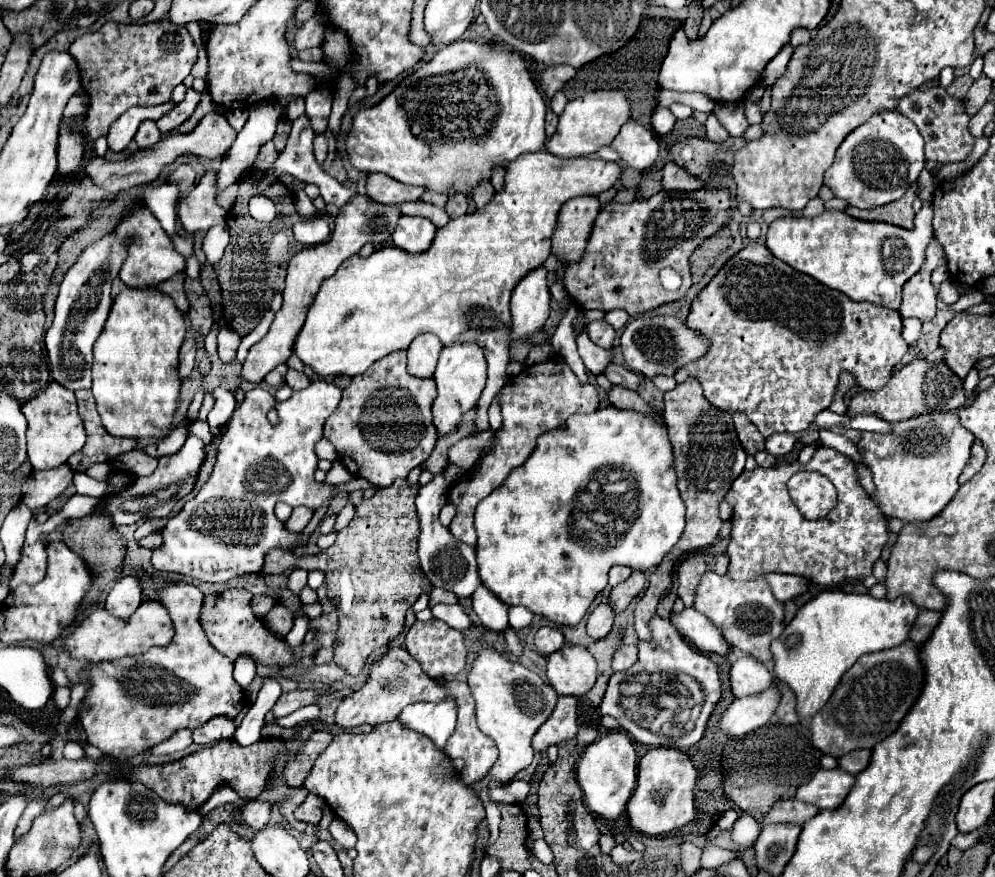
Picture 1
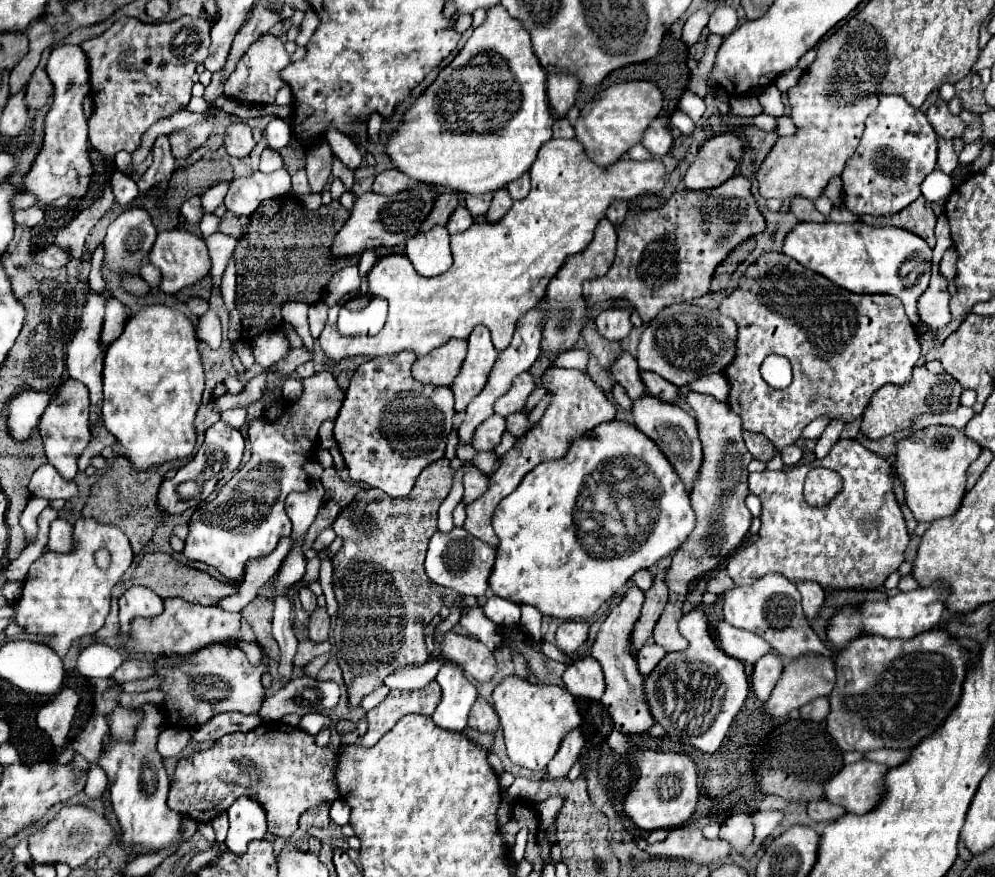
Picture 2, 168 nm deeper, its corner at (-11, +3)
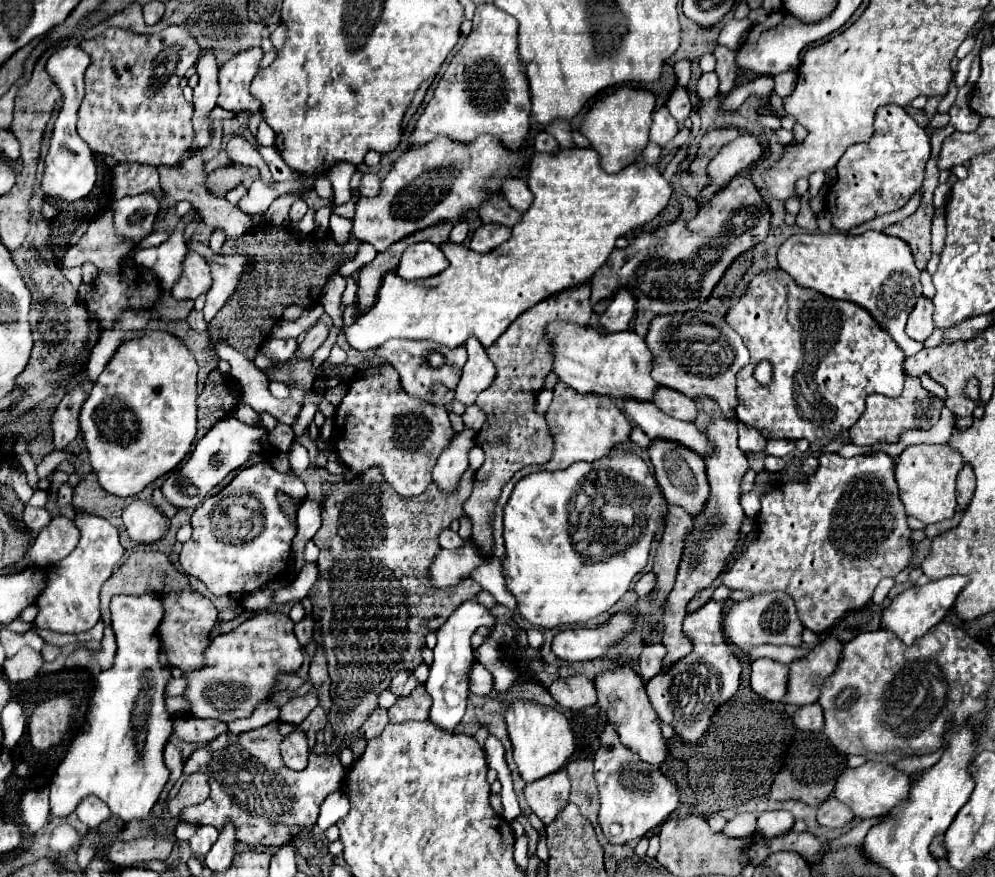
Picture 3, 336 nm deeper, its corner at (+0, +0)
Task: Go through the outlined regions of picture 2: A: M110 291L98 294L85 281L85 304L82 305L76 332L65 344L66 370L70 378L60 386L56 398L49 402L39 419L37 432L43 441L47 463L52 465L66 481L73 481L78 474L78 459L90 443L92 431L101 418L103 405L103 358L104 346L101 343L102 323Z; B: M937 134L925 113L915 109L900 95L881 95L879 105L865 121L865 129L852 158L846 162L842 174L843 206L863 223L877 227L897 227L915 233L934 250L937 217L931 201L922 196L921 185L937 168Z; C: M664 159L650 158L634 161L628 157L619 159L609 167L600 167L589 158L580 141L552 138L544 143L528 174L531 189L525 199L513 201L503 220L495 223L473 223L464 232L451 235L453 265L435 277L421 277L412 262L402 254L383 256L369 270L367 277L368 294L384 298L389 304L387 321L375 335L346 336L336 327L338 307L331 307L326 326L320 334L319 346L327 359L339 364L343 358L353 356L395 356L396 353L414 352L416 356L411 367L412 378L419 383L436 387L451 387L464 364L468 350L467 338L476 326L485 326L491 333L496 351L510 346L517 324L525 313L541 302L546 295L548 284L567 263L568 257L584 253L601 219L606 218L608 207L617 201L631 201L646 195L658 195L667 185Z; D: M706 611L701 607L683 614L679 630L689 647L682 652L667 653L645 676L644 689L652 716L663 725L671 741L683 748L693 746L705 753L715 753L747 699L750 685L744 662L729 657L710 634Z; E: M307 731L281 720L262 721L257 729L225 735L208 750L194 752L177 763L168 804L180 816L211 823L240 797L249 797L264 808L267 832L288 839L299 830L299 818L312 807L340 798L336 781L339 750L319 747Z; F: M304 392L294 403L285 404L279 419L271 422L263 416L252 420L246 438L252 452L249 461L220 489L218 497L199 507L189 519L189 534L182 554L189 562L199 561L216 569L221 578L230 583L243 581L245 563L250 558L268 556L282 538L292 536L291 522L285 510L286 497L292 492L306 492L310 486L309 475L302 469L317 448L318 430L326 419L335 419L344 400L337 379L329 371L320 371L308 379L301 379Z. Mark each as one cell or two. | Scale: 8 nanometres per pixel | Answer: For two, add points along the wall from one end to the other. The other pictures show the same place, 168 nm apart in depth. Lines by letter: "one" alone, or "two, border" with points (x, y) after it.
A: two, border (70, 378), (74, 378), (87, 388), (89, 403), (88, 426), (91, 429)
B: two, border (921, 196), (906, 207), (890, 215), (863, 215), (860, 219)
C: two, border (466, 340), (464, 338), (451, 338), (425, 355), (417, 356)
D: one
E: one
F: one

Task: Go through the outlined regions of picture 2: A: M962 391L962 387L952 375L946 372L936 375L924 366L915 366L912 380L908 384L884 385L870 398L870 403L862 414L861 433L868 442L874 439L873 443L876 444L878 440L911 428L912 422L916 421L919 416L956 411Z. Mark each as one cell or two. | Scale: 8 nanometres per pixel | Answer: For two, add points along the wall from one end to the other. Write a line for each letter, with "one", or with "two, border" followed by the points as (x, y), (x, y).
A: one

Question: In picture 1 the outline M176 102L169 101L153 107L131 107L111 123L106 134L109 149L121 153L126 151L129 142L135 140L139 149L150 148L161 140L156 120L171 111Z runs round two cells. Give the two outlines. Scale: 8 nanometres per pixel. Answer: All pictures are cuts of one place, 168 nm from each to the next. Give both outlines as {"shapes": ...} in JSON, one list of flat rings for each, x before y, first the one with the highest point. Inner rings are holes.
{"shapes":[[[169,101,153,107,131,107,123,112,111,123,109,133,106,134,109,149,121,153,126,151,129,142,134,140,137,129,144,120,156,121,171,111,176,102]],[[144,120,137,129,134,140,139,149,150,148,161,140,163,133,159,131,156,121]]]}

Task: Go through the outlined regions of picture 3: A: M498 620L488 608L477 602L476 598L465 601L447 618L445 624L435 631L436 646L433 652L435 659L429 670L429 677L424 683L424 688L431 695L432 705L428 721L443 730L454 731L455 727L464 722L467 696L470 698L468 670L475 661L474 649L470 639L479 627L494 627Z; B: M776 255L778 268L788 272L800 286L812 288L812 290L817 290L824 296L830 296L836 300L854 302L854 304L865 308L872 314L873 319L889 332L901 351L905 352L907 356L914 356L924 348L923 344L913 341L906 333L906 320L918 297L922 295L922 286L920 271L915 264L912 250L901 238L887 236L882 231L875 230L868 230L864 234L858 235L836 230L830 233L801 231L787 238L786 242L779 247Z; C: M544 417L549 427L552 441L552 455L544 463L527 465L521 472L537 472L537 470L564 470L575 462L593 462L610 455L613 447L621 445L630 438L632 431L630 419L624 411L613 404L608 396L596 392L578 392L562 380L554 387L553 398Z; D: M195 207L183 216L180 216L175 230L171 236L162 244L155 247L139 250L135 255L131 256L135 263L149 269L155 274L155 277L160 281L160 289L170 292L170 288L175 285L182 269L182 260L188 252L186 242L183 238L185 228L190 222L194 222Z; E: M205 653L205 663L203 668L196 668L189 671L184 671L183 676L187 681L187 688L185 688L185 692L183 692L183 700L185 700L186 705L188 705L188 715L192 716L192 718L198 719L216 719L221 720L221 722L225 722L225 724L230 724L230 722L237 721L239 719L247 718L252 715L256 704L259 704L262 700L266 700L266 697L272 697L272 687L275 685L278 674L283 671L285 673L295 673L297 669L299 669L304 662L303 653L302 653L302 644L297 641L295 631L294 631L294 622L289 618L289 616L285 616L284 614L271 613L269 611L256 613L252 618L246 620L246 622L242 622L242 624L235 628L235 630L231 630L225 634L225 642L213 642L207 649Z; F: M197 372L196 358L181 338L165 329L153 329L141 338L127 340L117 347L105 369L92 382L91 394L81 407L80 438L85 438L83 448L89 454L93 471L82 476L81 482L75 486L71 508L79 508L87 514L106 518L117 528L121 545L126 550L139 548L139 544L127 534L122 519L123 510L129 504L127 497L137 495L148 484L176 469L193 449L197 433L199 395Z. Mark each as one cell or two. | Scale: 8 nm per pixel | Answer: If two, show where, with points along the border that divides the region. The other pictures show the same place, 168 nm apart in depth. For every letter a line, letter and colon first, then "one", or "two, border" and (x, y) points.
A: one
B: one
C: one
D: one
E: one
F: two, border (93, 470), (98, 483), (106, 491), (126, 497)

